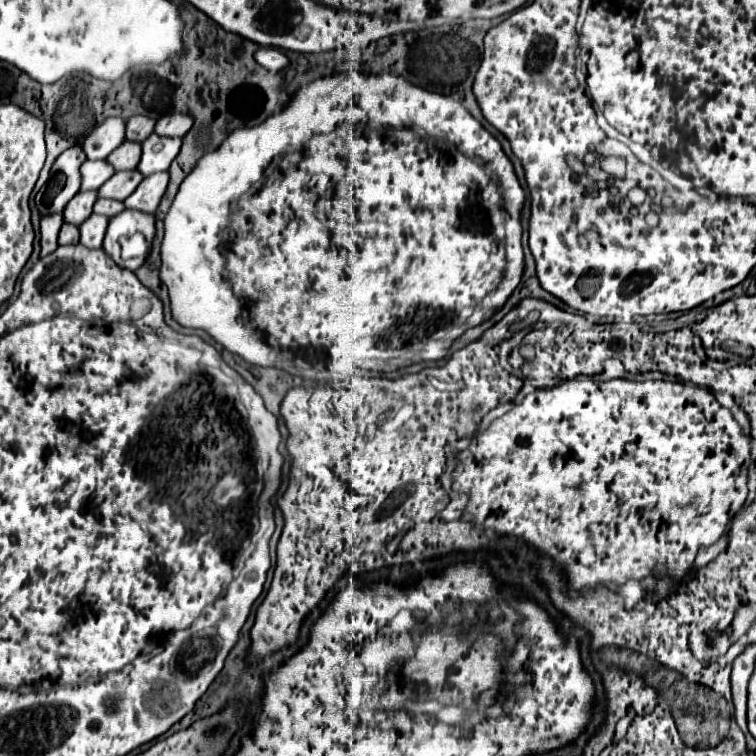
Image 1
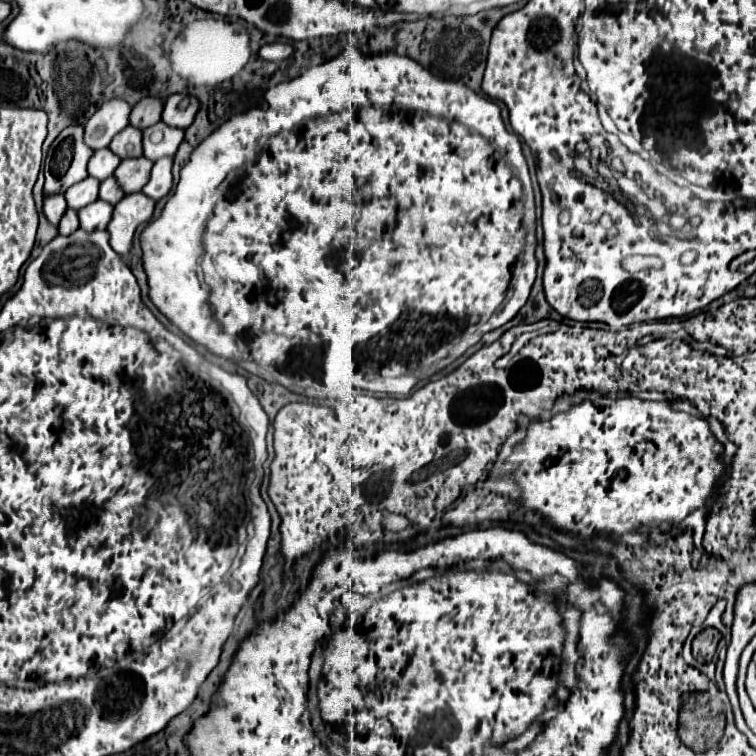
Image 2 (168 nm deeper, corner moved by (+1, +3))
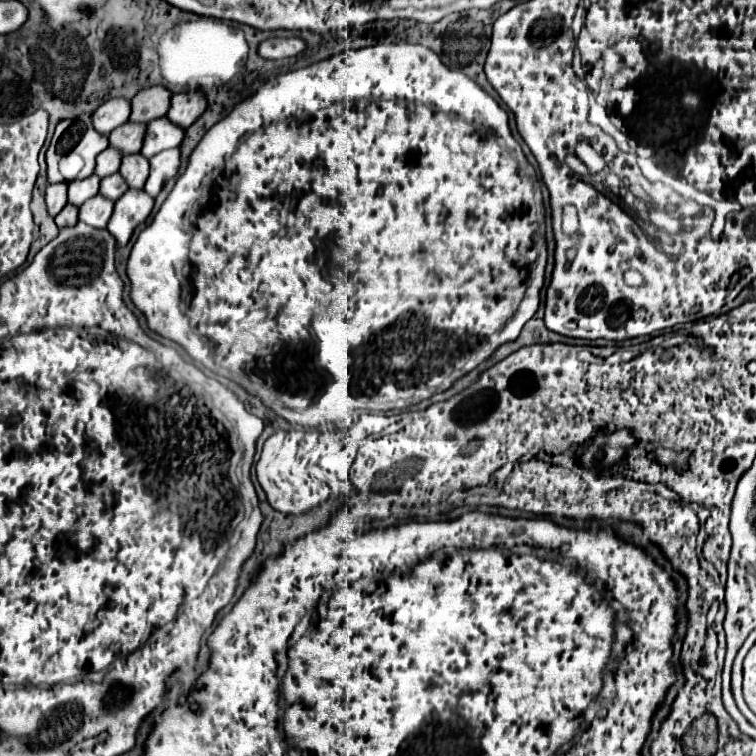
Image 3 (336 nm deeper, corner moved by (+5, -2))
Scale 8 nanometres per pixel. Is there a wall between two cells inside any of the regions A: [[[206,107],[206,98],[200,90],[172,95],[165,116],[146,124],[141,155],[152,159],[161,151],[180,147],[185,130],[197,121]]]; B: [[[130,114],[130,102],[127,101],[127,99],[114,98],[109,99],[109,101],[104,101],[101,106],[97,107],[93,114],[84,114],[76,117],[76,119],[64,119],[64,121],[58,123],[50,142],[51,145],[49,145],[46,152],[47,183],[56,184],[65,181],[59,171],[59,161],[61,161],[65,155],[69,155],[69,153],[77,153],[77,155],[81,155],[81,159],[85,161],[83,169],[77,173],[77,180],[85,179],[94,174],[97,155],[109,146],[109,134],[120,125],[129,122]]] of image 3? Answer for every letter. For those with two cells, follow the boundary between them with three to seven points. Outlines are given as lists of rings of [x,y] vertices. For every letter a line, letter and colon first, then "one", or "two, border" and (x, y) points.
A: two, border (163, 117), (174, 123), (184, 130)
B: two, border (92, 114), (91, 123), (93, 128), (98, 133), (107, 136)

